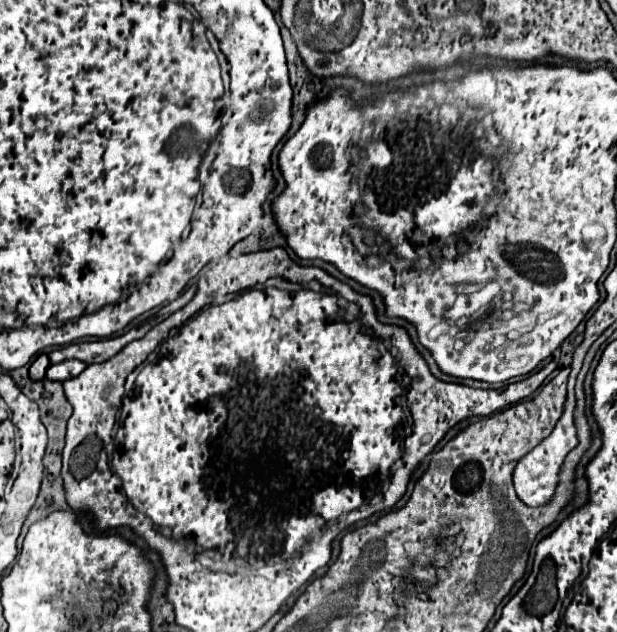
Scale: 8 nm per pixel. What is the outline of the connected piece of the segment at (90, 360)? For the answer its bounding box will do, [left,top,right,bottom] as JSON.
[48,314,158,364]

